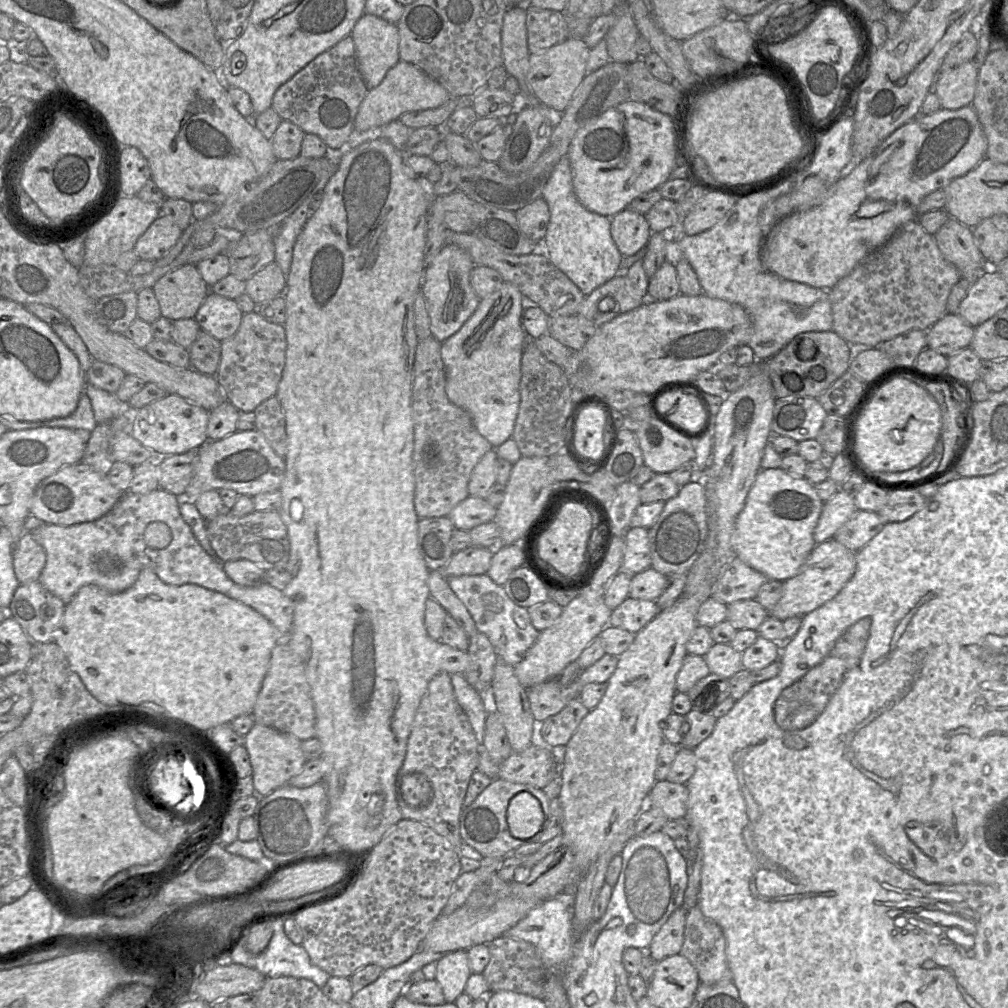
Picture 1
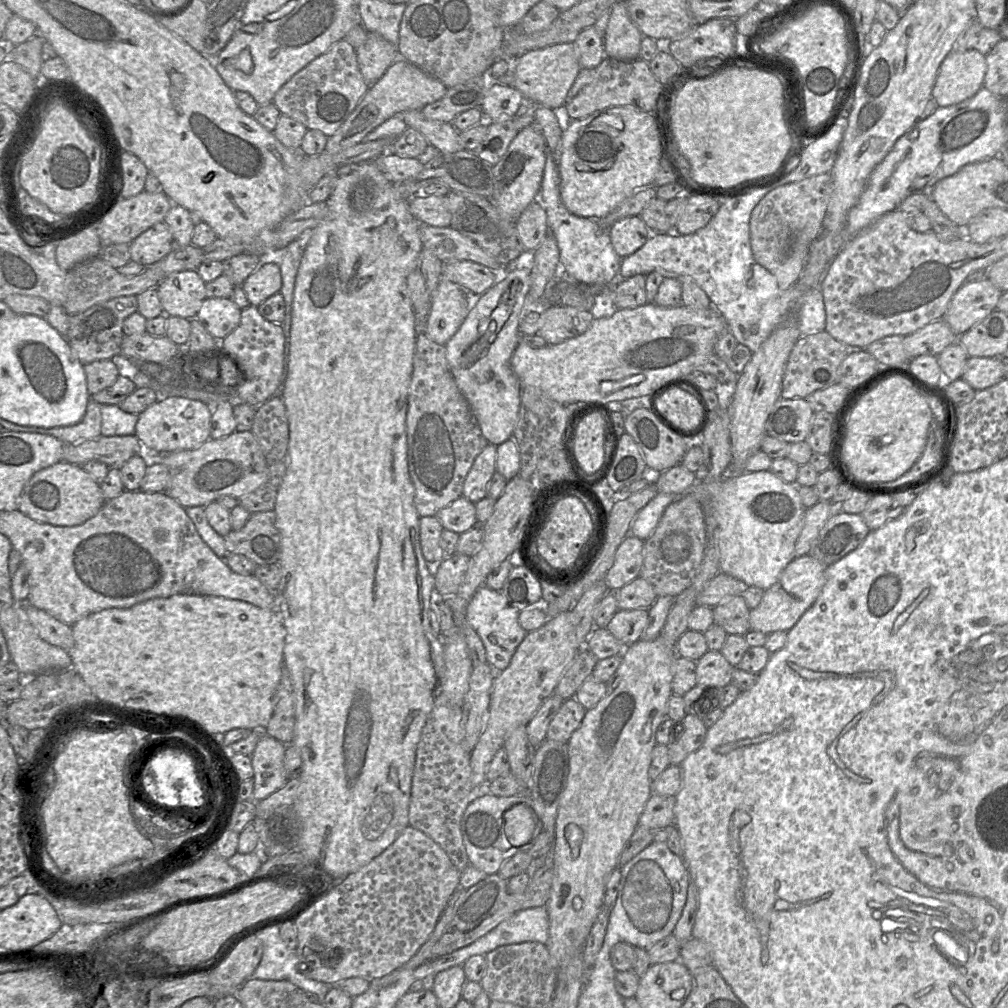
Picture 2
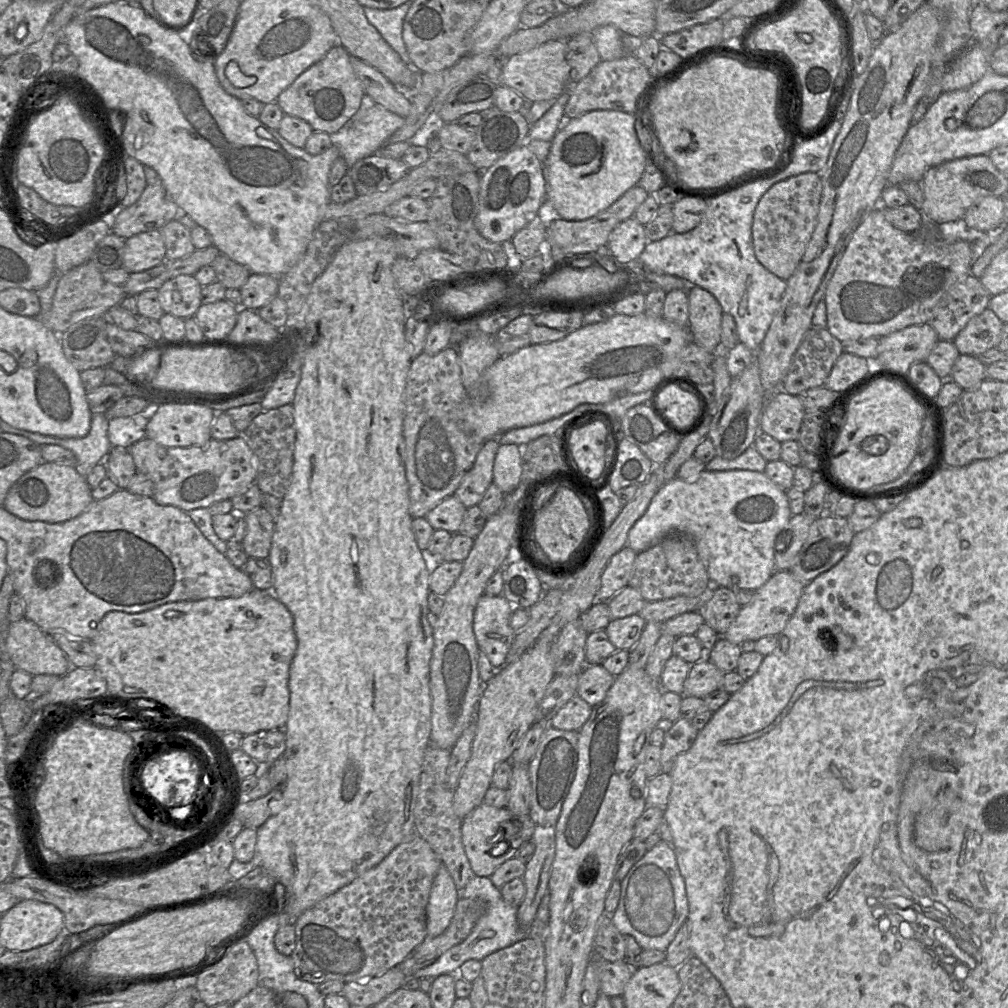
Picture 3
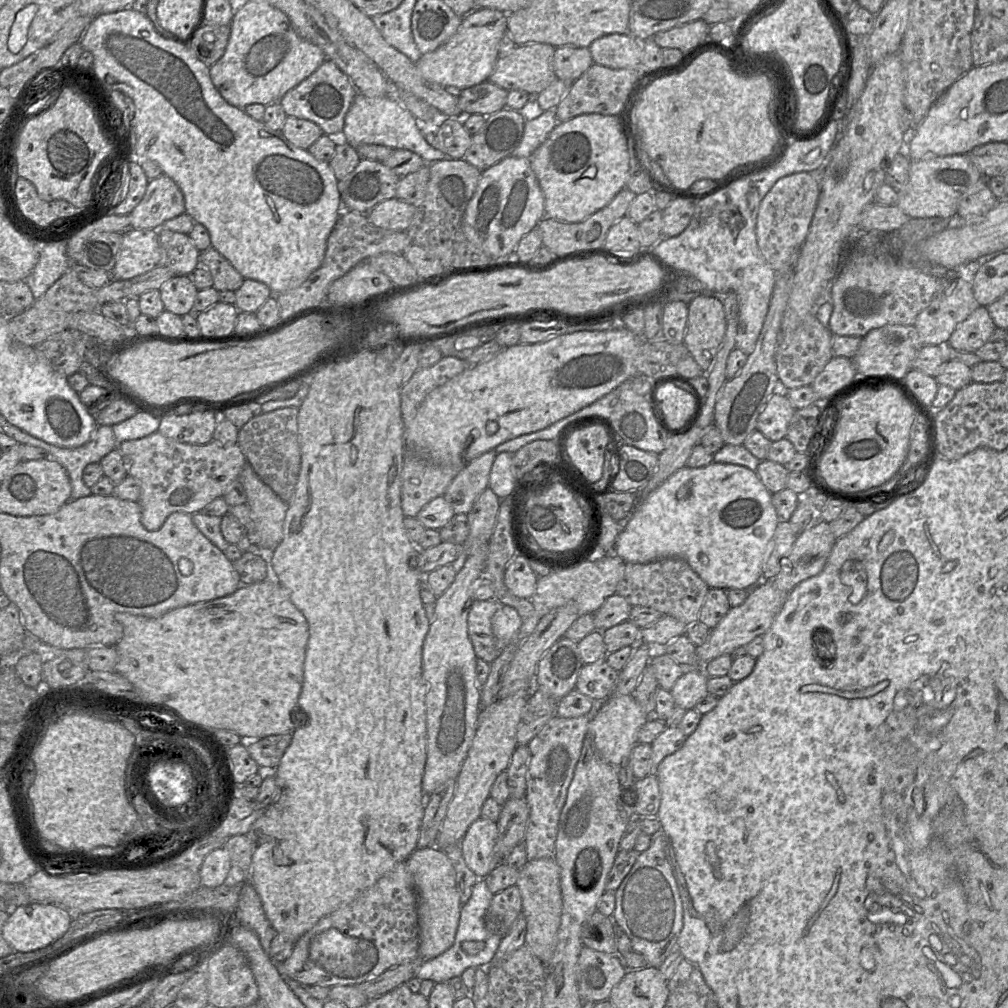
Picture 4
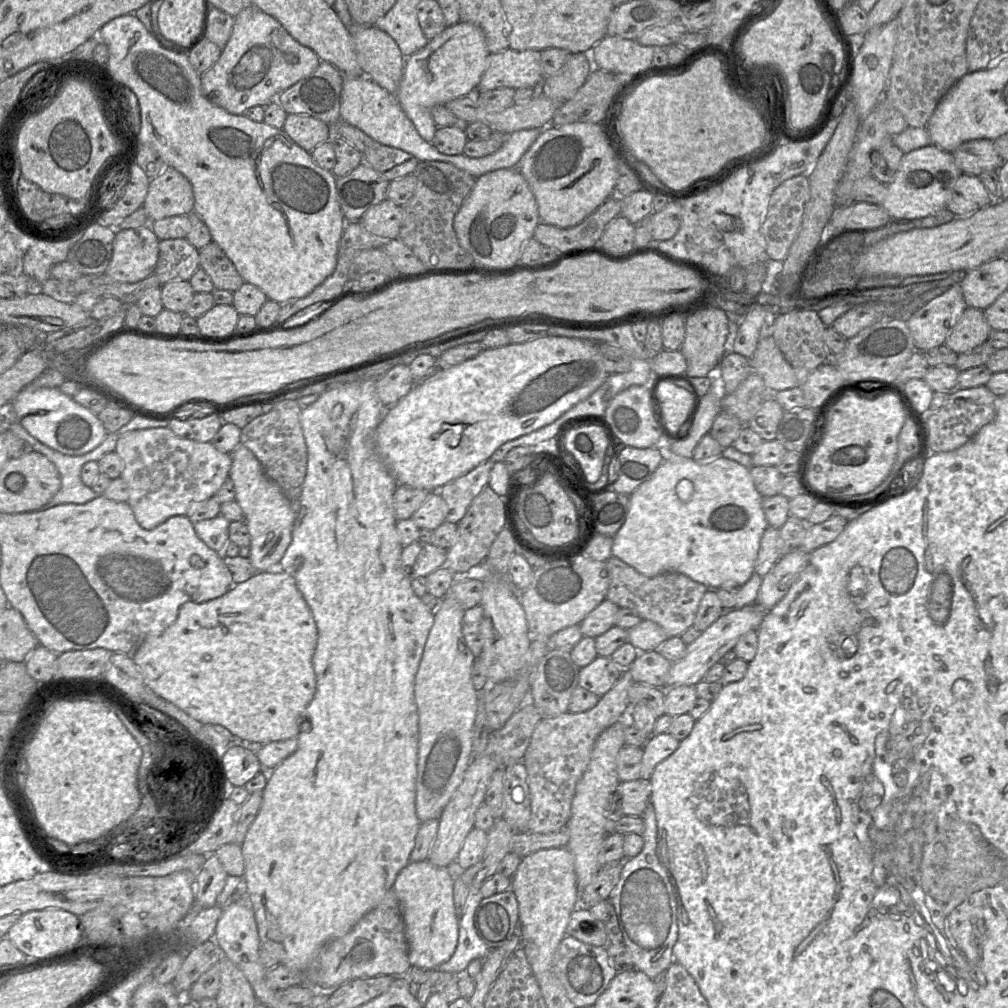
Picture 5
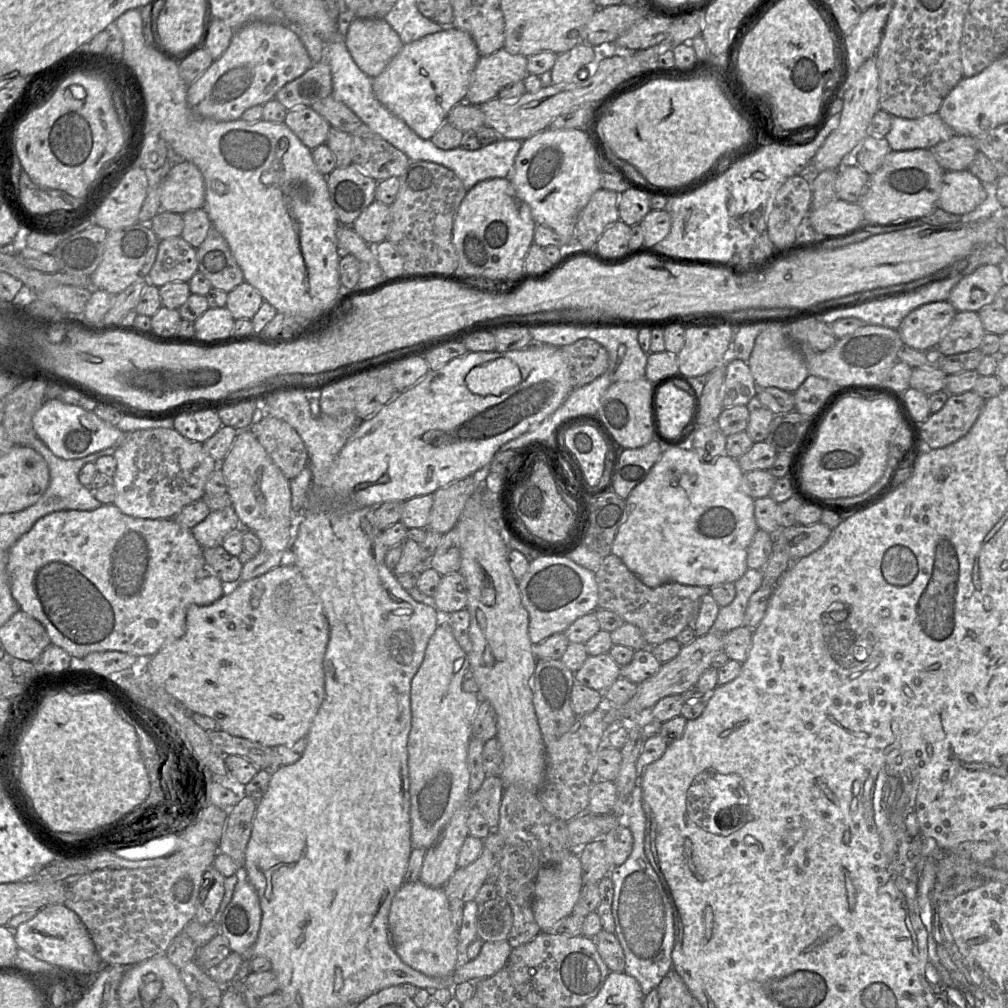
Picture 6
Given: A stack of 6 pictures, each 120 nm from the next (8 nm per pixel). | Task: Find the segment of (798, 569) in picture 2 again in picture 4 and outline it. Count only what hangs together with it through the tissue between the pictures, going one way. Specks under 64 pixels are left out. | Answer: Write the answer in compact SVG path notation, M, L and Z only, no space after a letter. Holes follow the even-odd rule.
M761 580L746 600L739 606L731 607L722 620L713 628L706 642L696 647L696 667L703 667L709 661L732 653L740 646L746 646L755 637L762 636L771 627L789 593L778 589L771 580Z

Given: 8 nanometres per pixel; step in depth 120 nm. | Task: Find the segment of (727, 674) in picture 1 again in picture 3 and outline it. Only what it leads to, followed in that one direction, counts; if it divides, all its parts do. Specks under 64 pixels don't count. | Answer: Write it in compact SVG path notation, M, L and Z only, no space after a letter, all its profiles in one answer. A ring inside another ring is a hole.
M707 658L692 664L684 682L682 696L704 698L721 688L724 673Z

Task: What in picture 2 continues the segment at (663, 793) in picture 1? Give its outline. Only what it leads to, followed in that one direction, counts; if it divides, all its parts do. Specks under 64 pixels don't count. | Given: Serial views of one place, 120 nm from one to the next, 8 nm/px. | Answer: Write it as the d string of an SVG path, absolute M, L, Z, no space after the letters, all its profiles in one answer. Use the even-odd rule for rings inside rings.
M652 793L640 815L638 825L658 830L674 824L675 796Z

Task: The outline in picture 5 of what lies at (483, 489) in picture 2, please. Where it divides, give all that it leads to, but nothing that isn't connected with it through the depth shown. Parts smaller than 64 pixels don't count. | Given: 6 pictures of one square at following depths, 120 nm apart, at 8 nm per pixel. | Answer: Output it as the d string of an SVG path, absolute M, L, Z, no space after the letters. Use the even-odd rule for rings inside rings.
M489 459L437 491L448 506L445 521L458 523L464 517L474 498L488 485L494 463Z

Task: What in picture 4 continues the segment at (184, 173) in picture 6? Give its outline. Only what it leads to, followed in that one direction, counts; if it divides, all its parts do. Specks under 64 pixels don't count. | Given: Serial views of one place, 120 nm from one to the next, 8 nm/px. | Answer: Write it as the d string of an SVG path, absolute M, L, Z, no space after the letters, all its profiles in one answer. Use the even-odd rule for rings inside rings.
M162 174L148 182L139 204L130 212L133 229L159 230L163 223L185 213L184 196L177 184Z

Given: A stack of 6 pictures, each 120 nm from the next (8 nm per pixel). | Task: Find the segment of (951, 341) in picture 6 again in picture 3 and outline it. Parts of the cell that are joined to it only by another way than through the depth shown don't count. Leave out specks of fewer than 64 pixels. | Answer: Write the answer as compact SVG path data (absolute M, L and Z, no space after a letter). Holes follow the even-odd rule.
M989 308L974 316L953 340L961 355L978 356L996 348L1004 323Z

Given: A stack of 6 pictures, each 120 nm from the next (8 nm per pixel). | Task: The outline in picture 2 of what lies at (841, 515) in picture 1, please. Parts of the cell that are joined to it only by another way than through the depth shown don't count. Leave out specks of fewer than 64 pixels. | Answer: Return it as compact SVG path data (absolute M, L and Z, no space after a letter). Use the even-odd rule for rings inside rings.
M818 501L806 509L803 527L795 544L795 558L808 554L820 530L833 514L834 505L830 501Z

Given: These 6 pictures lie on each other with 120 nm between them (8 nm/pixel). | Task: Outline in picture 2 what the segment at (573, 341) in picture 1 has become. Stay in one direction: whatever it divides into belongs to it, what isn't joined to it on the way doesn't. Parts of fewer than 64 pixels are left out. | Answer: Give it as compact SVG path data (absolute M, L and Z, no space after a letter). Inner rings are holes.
M548 305L541 314L540 328L536 334L543 337L548 345L560 344L586 332L593 319L592 313L587 310L563 305Z

